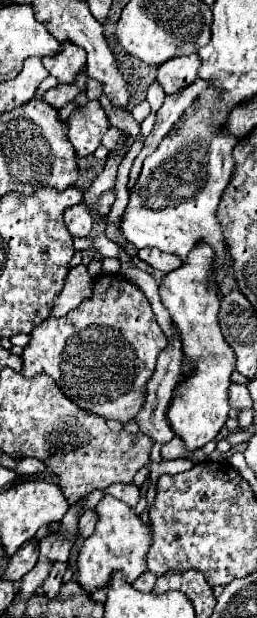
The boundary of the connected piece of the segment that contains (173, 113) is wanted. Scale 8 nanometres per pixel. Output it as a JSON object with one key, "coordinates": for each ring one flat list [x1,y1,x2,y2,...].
{"coordinates":[[194,80,194,84,190,84,190,88,182,88,182,92,176,92,174,96,166,96,164,104,160,106,158,114,156,114,156,124,154,124,154,130,148,134,148,138,144,140,144,148,140,150,140,154,136,156,134,164,132,164,132,170,130,170,130,184,128,188,134,186,134,180,138,178,140,174,140,168,142,168,142,162,146,156,150,156,158,144,162,142,162,138,168,134,170,126,184,114,186,108,190,108,190,104,194,104,194,100,206,90,206,80]]}

